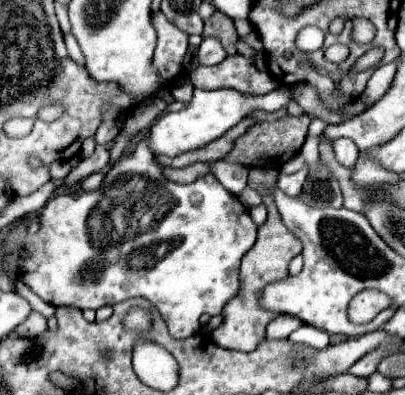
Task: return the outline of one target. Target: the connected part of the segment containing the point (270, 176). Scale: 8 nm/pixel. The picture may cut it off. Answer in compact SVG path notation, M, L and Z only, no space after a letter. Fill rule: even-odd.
M251 168L248 175L248 186L262 195L262 201L267 206L267 222L259 228L257 234L257 242L251 246L251 250L241 258L241 272L239 272L239 280L241 280L241 288L239 292L229 300L229 304L223 308L221 316L223 322L217 330L213 330L211 338L217 346L227 348L227 350L241 350L241 352L251 352L257 348L257 344L263 340L265 336L265 328L267 324L279 316L279 312L269 312L265 308L261 308L259 296L261 290L265 290L267 284L279 282L283 278L287 278L287 266L289 262L301 254L301 242L283 226L281 216L275 208L271 190L276 186L277 170L265 170L265 168Z

